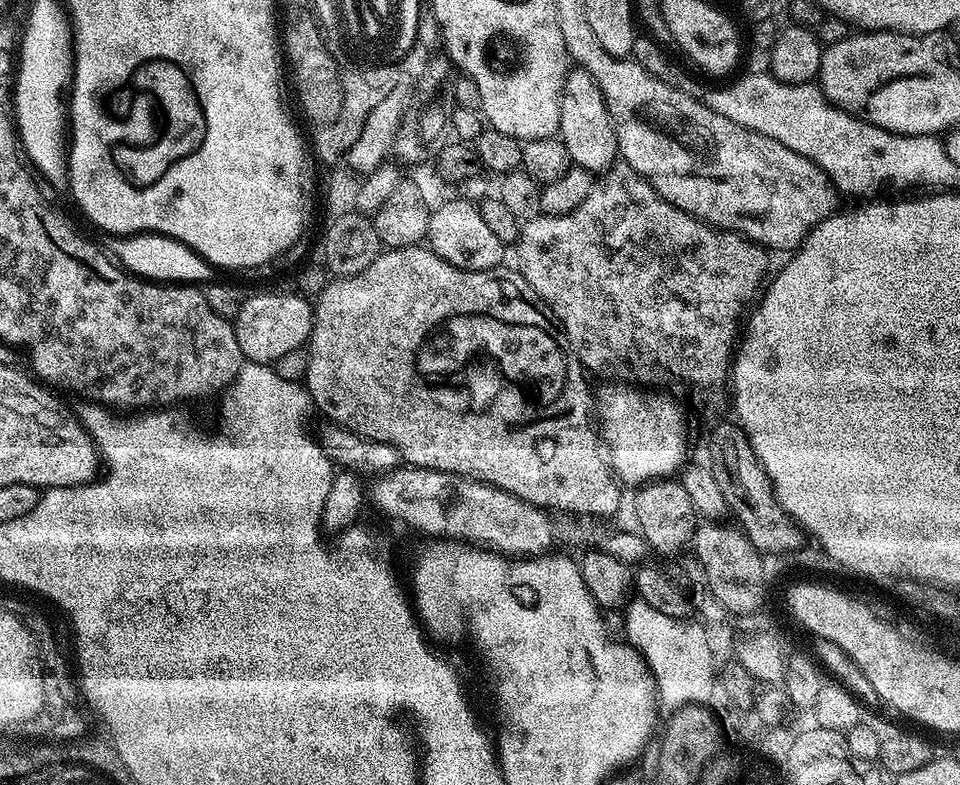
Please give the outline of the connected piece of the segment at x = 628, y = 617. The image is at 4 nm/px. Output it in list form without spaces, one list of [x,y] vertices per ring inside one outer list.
[[[639,598],[629,603],[623,616],[623,635],[627,643],[643,656],[656,679],[659,703],[669,704],[672,708],[680,708],[683,704],[697,705],[698,697],[706,695],[712,684],[712,668],[708,668],[708,656],[712,651],[704,648],[708,641],[708,628],[692,624],[691,619],[666,618],[666,614],[654,610],[654,606],[646,606],[646,602]]]

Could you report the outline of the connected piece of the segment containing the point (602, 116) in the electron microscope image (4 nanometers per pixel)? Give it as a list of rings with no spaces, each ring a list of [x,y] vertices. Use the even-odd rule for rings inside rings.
[[[573,67],[564,83],[558,138],[564,143],[566,150],[570,150],[570,158],[577,168],[585,168],[593,174],[603,174],[617,163],[620,147],[616,127],[610,118],[606,98],[602,98],[602,90],[598,90],[598,82],[590,78],[585,68]]]

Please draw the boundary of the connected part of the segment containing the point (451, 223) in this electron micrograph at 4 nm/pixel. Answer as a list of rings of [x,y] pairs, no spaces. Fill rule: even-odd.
[[[448,200],[445,204],[432,208],[426,244],[434,254],[438,254],[438,258],[467,272],[490,270],[505,263],[506,246],[500,241],[498,234],[494,234],[494,230],[486,226],[486,218],[482,218],[479,207],[468,200]]]

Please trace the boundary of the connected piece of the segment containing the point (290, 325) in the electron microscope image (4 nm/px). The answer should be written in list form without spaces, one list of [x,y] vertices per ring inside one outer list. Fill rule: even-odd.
[[[264,292],[261,296],[249,295],[245,299],[244,305],[238,310],[234,321],[238,346],[242,350],[245,361],[254,364],[275,365],[276,360],[282,358],[282,354],[286,354],[289,350],[294,350],[295,348],[304,348],[307,345],[312,335],[312,314],[314,308],[303,295],[295,295],[287,296],[284,292]]]

